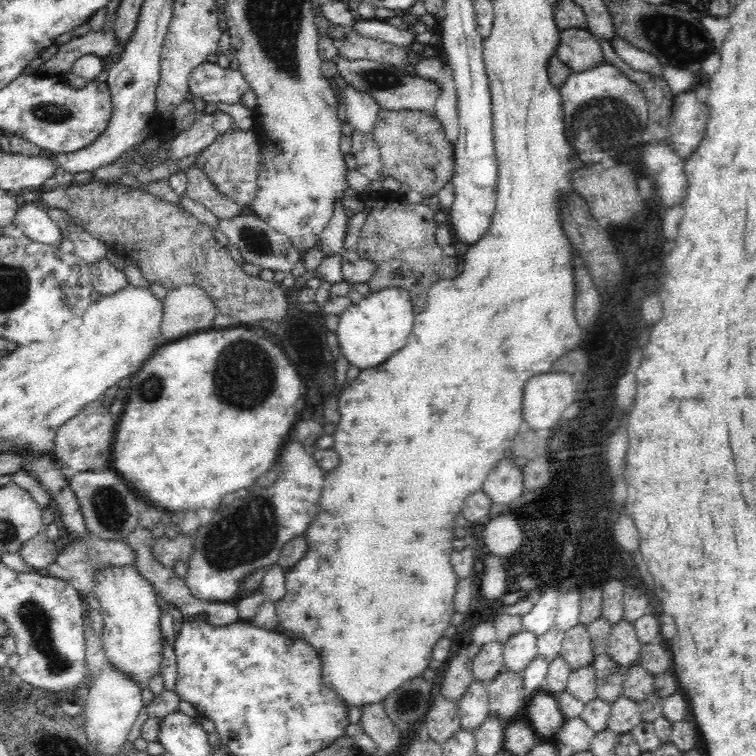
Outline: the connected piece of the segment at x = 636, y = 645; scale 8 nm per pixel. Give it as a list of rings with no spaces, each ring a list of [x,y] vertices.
[[[624,618],[613,625],[608,638],[606,654],[622,669],[630,669],[640,657],[641,642],[632,623]]]

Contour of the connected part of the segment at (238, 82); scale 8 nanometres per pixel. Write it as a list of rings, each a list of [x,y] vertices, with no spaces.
[[[204,61],[199,64],[189,78],[189,91],[200,97],[206,104],[241,102],[241,96],[251,90],[240,69],[222,68],[218,63]]]

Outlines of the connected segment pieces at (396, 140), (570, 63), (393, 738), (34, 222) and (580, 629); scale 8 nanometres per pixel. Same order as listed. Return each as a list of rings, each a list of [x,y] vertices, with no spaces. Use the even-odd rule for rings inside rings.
[[[381,109],[377,120],[373,136],[386,176],[417,190],[424,199],[437,195],[451,181],[455,166],[455,147],[446,139],[441,123],[435,116],[418,110]]]
[[[572,27],[560,32],[560,44],[555,55],[572,72],[590,70],[603,62],[602,47],[589,29]]]
[[[382,703],[360,706],[361,720],[366,735],[378,745],[383,754],[394,752],[400,746],[400,732],[390,720]]]
[[[26,202],[19,206],[13,222],[16,225],[14,234],[24,234],[44,245],[60,247],[63,244],[60,228],[50,219],[47,209]]]
[[[579,624],[565,632],[561,644],[562,659],[566,661],[570,670],[578,670],[584,666],[593,665],[594,652],[586,625]]]

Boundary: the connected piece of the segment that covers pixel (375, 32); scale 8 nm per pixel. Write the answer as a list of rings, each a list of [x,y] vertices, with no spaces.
[[[378,18],[358,20],[348,28],[360,35],[380,39],[382,42],[390,43],[400,47],[416,47],[416,33],[402,30],[396,26],[390,25],[388,20],[379,20]]]

